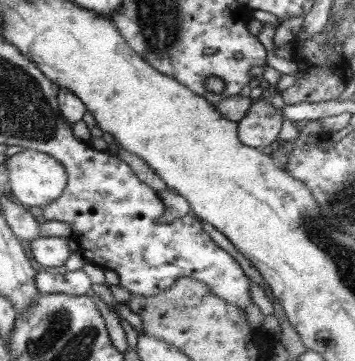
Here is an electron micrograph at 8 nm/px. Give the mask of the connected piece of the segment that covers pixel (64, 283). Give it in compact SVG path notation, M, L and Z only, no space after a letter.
M82 268L68 269L64 274L41 271L34 280L40 293L70 293L82 297L92 290L92 281Z

